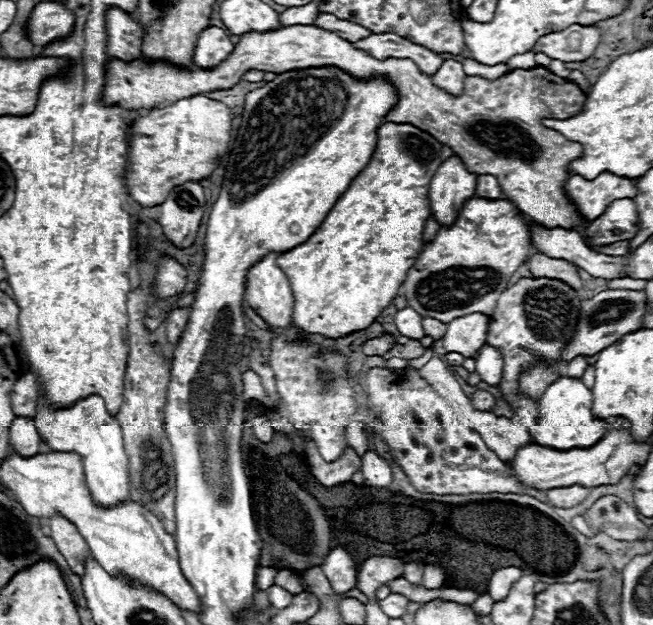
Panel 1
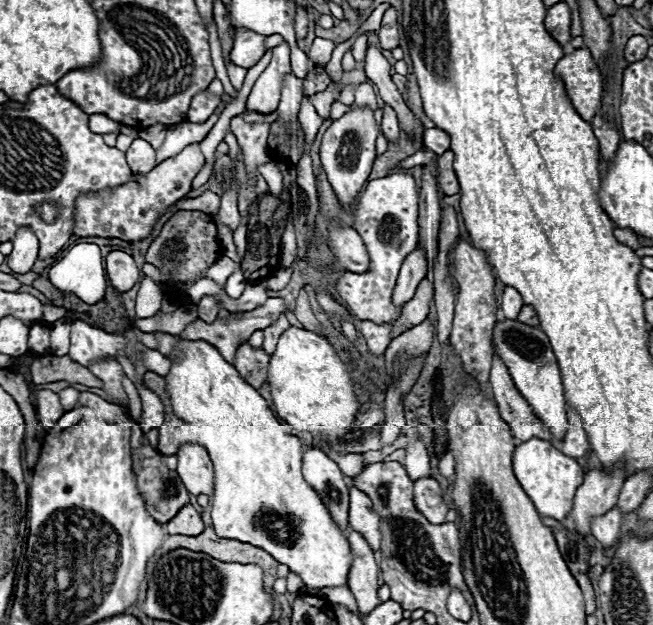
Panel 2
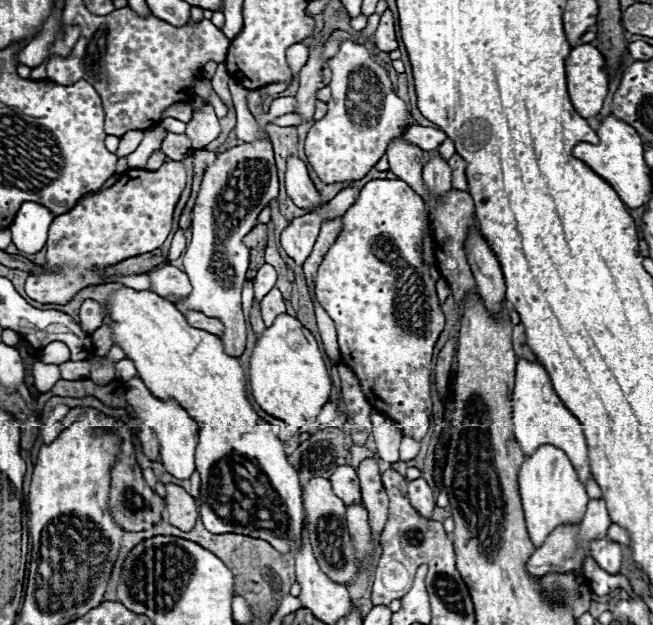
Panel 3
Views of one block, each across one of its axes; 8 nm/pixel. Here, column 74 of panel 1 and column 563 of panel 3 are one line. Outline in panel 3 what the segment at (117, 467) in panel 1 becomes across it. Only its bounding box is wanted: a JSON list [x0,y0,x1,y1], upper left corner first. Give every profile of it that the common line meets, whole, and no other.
[512,360,590,484]

